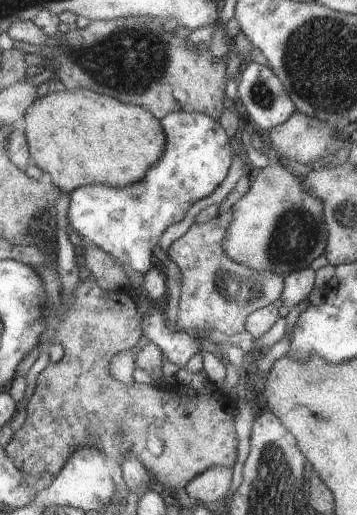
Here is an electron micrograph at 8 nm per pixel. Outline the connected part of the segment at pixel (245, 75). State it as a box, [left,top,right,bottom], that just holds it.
[237,61,297,135]

